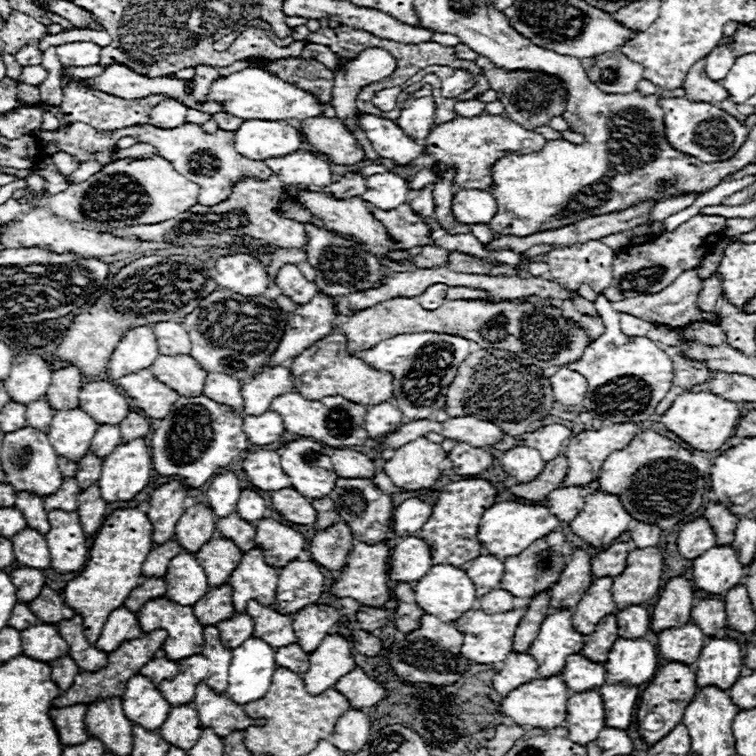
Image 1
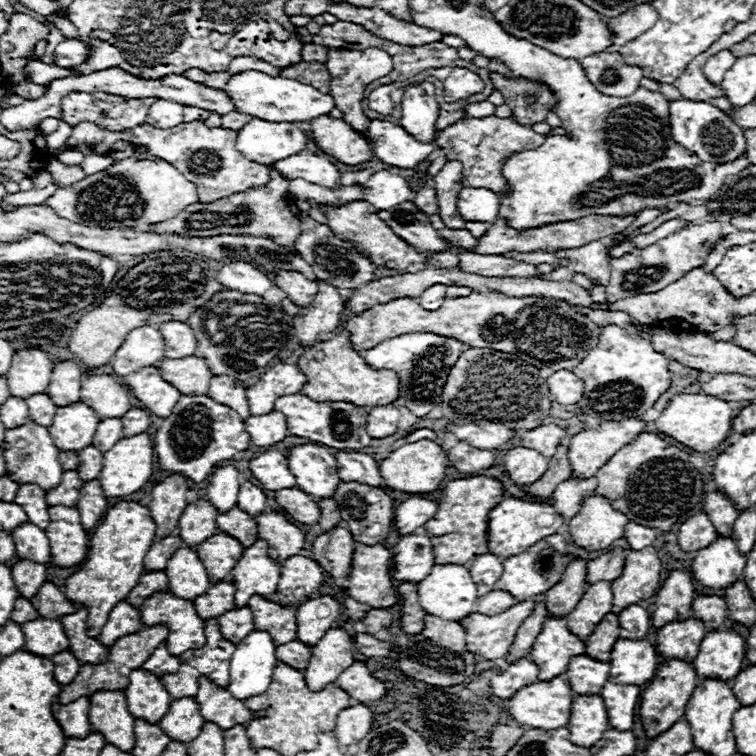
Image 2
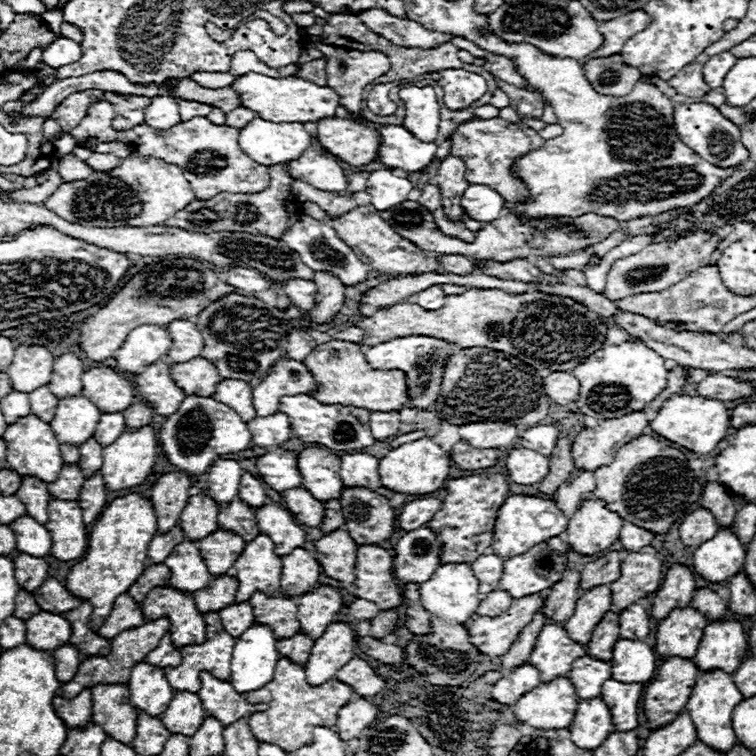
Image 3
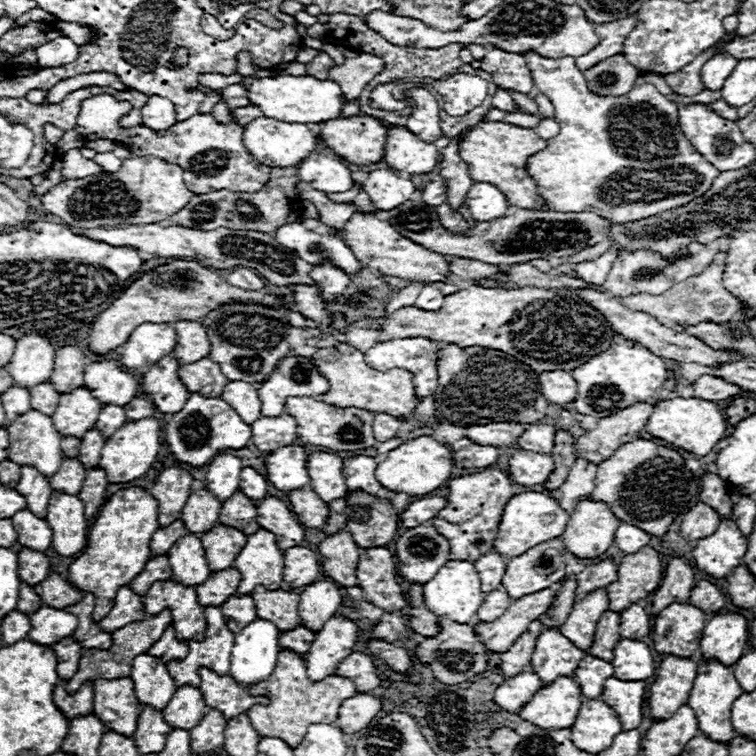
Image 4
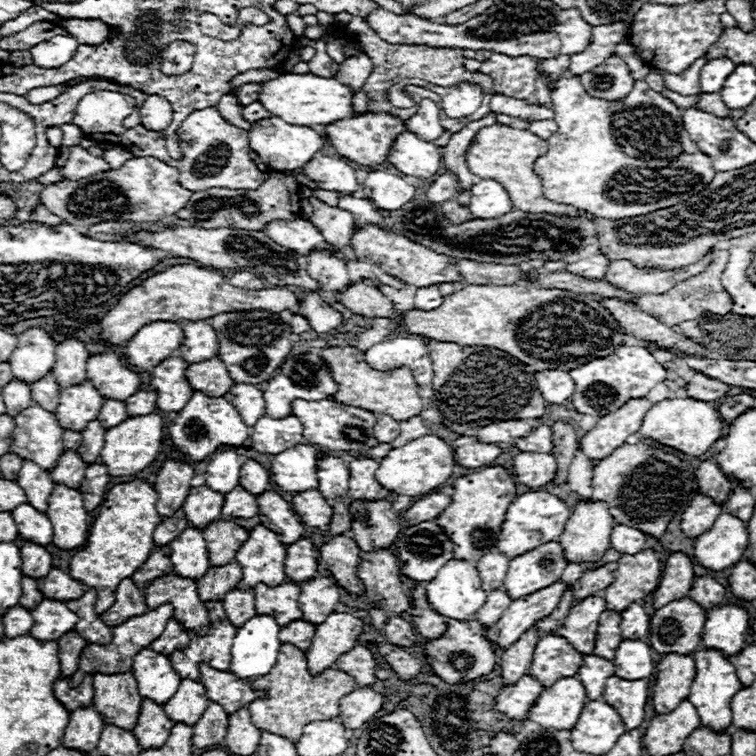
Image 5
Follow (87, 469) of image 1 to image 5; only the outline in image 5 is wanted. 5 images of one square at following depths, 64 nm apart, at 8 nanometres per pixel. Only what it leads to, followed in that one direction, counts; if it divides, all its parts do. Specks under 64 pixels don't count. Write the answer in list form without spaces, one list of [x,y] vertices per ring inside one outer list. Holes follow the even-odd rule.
[[[92,420],[86,430],[82,432],[82,446],[78,448],[78,452],[82,452],[82,458],[92,464],[94,460],[98,460],[100,450],[104,446],[104,428],[98,420]]]

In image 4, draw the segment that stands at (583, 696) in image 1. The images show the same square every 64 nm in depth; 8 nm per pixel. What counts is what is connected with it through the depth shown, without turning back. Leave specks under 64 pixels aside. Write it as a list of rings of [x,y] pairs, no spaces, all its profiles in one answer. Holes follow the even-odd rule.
[[[584,700],[578,720],[570,730],[572,742],[578,750],[598,754],[610,748],[616,734],[622,732],[622,724],[616,712],[602,700]]]

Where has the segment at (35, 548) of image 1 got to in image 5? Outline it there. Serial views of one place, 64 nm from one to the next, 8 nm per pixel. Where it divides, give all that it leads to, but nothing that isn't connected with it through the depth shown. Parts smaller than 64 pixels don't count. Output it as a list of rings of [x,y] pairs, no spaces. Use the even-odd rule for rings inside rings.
[[[24,502],[18,508],[14,508],[12,512],[16,524],[18,524],[18,532],[24,540],[34,540],[42,546],[52,542],[52,524],[48,520],[48,516],[44,512],[38,512],[32,504]]]

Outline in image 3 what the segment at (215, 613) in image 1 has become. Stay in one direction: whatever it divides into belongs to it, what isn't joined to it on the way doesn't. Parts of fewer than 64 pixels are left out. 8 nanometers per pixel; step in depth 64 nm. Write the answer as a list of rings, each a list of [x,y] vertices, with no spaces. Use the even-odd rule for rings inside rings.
[[[222,574],[222,576],[214,576],[206,588],[194,592],[194,600],[200,612],[210,612],[210,610],[218,612],[234,602],[236,590],[238,590],[238,578],[230,574]]]

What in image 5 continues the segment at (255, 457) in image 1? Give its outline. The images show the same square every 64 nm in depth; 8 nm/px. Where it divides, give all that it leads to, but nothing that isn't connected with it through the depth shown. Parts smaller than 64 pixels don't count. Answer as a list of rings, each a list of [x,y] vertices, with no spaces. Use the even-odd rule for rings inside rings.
[[[298,444],[282,456],[272,460],[272,480],[286,492],[304,492],[318,486],[316,464],[320,458],[326,458],[324,452],[318,452],[312,444]]]

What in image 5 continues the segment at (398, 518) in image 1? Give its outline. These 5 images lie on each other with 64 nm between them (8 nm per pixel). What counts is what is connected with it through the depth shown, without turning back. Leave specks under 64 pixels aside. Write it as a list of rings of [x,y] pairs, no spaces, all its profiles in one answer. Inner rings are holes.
[[[430,492],[426,496],[422,496],[420,500],[416,500],[406,512],[404,512],[404,520],[406,524],[420,524],[426,520],[436,518],[444,508],[448,508],[452,502],[450,496],[442,494],[442,492]]]

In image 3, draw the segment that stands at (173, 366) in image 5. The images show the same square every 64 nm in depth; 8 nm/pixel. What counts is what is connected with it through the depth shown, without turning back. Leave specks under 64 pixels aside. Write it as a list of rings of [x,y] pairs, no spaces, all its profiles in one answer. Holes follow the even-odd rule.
[[[164,360],[150,364],[150,368],[136,374],[132,380],[136,392],[150,402],[154,412],[160,416],[174,414],[186,398],[186,392],[182,392],[182,388],[170,378],[170,364]]]

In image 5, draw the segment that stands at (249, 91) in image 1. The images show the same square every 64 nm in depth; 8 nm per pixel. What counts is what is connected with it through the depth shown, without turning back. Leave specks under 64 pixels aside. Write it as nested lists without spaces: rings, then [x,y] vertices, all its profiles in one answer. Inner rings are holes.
[[[280,74],[276,80],[264,82],[260,102],[272,116],[282,118],[288,124],[296,126],[314,126],[314,124],[332,124],[350,116],[358,116],[352,106],[354,92],[340,84],[336,78],[322,78],[314,74]]]

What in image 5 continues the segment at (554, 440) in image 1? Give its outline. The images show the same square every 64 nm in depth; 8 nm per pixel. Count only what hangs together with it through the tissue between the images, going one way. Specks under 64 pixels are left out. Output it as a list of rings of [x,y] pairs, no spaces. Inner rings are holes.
[[[540,426],[534,434],[518,438],[516,448],[522,452],[552,452],[552,430],[548,426]]]

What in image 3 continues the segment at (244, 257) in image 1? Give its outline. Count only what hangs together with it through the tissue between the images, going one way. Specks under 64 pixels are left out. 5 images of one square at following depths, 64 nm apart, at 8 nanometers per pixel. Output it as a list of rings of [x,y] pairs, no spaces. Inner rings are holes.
[[[230,266],[228,272],[224,274],[224,282],[238,288],[244,294],[256,294],[262,292],[270,286],[268,278],[264,278],[258,270],[254,268],[242,268],[242,266]]]

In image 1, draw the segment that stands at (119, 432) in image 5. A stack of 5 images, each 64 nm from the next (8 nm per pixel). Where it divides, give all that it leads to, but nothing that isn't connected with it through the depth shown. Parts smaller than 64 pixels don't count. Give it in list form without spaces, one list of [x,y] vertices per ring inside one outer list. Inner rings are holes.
[[[144,438],[122,442],[102,462],[98,480],[106,502],[130,500],[146,488],[152,474],[152,456]]]

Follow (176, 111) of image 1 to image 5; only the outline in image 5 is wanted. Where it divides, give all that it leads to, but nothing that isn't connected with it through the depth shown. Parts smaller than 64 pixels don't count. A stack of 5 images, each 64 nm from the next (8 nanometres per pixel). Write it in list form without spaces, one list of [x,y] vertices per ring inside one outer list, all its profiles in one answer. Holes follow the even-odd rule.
[[[152,94],[140,108],[140,124],[148,130],[162,132],[172,122],[172,114],[172,104],[166,98]]]

